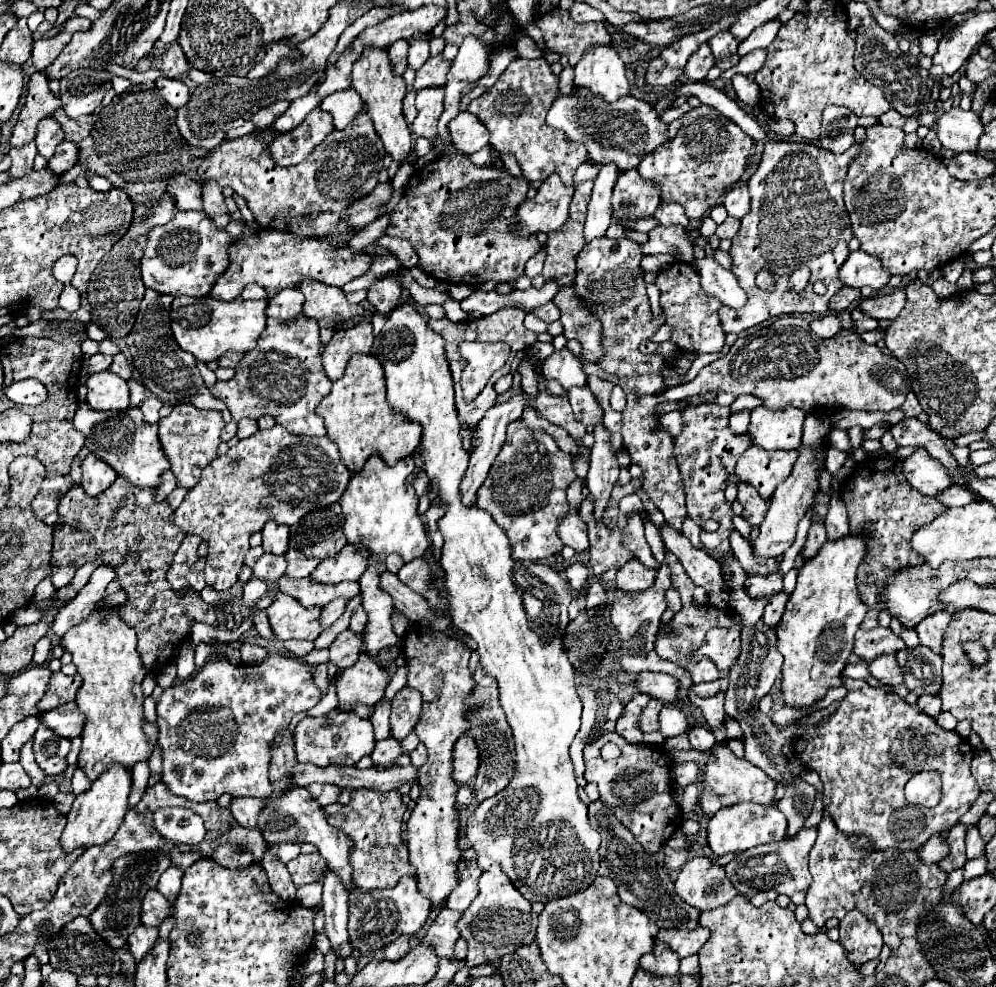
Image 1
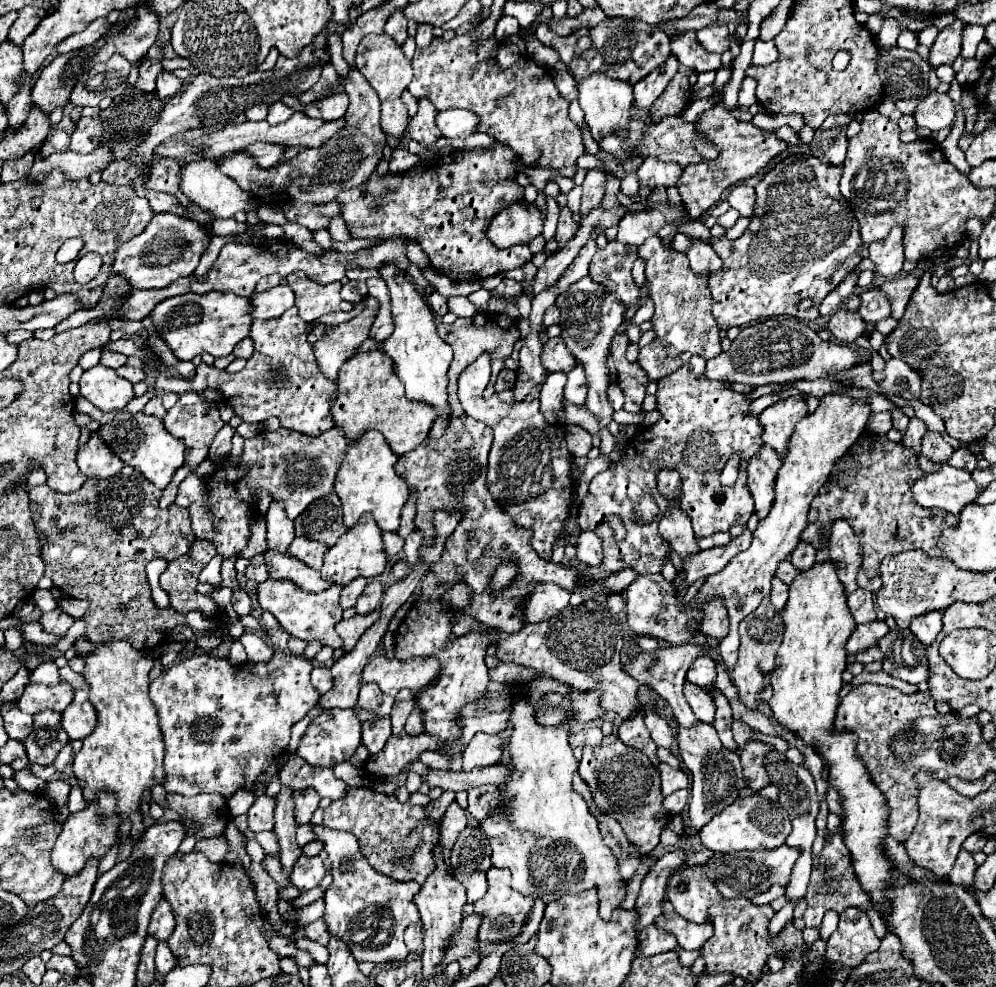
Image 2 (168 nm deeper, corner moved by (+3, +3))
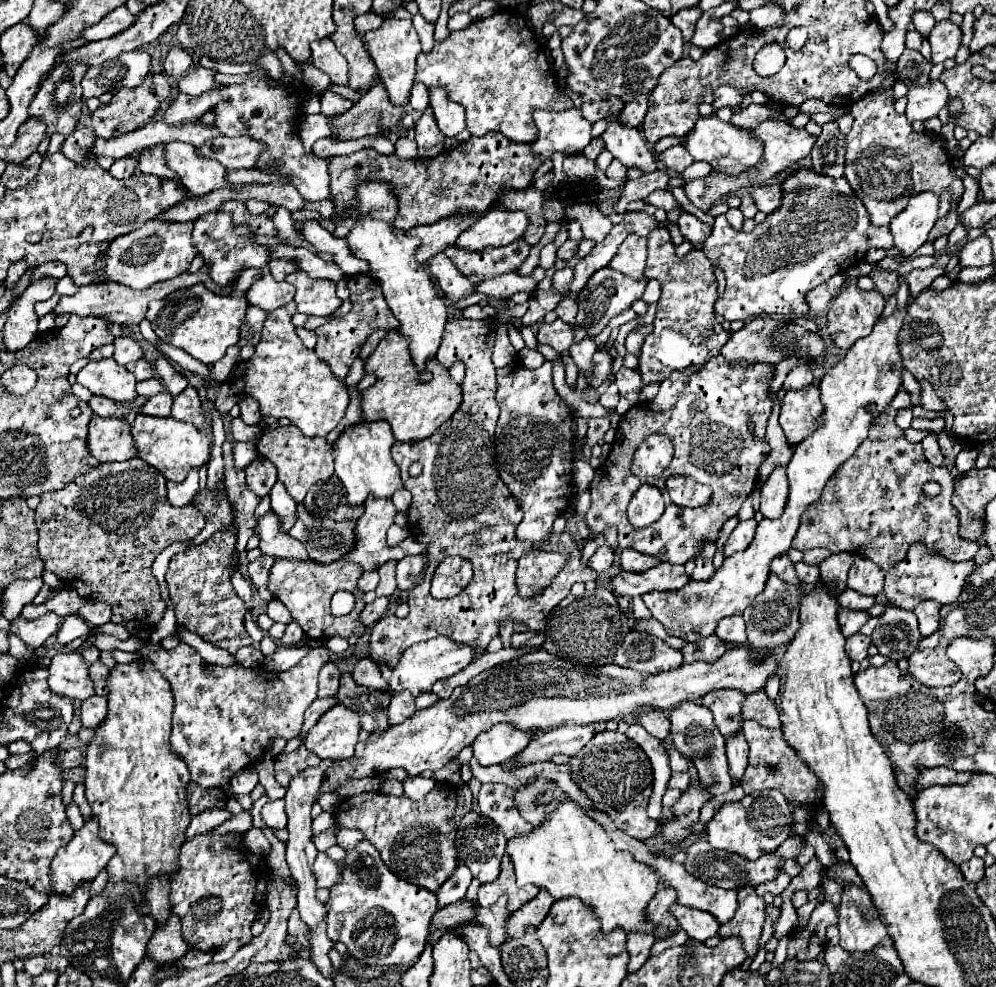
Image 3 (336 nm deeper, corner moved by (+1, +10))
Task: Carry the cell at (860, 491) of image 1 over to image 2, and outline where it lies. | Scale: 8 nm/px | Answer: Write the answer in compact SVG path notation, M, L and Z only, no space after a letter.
M864 432L854 446L848 448L844 458L836 462L826 486L820 490L812 504L812 516L806 530L800 534L802 542L816 546L816 550L828 546L830 526L836 520L848 520L864 546L864 566L860 570L860 588L878 592L882 588L880 562L904 550L922 548L928 556L940 556L938 538L946 528L954 528L958 518L943 509L924 508L912 496L912 484L922 478L924 472L918 466L918 456L902 444L890 442L886 436Z

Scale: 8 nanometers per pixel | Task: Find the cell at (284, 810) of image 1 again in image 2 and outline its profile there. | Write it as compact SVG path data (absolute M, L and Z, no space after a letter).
M314 826L318 840L324 842L324 850L332 860L332 884L324 896L324 916L330 936L346 942L356 962L394 964L410 956L404 944L404 930L420 920L414 904L414 896L420 892L416 882L396 882L376 872L364 856L360 856L358 840L342 830L328 830L326 826Z

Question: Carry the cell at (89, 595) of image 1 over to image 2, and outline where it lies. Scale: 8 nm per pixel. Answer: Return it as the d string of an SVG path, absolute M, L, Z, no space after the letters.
M56 608L56 610L52 610L52 612L42 614L40 624L42 624L42 628L44 628L46 632L56 634L56 636L64 636L66 630L74 624L74 618L68 616L62 608Z

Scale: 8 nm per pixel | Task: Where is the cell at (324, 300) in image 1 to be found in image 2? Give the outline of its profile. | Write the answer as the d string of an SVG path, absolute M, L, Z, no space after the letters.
M290 274L286 278L286 284L294 290L296 294L296 306L300 312L300 318L304 322L314 322L324 314L332 314L332 312L340 312L340 310L352 310L350 302L344 302L340 298L340 282L332 282L332 284L318 284L314 280L310 280L306 274Z

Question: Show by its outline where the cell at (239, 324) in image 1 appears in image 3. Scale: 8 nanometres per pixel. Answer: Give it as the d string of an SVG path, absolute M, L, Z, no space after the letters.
M194 285L190 289L176 291L162 301L150 303L146 319L150 321L154 333L162 341L170 343L172 347L184 349L194 359L210 365L220 361L230 345L238 343L246 311L248 311L248 301L244 297L224 297L212 293L204 285Z

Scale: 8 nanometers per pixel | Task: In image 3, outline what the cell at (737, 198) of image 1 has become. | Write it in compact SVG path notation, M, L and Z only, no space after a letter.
M758 185L758 187L752 187L750 189L750 195L758 207L758 211L764 211L764 213L770 213L774 211L776 207L780 207L780 187L778 185Z

